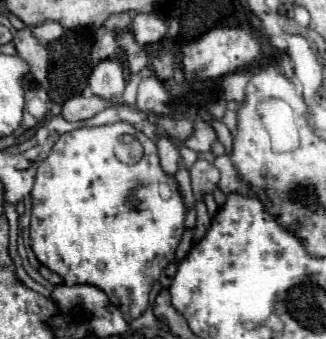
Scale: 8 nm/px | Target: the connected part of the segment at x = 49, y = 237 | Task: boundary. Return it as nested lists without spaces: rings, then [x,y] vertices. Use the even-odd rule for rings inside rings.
[[[116,122],[116,124],[108,124],[108,126],[98,126],[98,128],[80,128],[80,130],[72,130],[68,134],[62,134],[58,138],[58,142],[52,146],[50,154],[46,160],[40,162],[38,166],[38,172],[36,172],[36,196],[34,196],[34,188],[30,192],[32,196],[32,226],[30,226],[30,240],[32,240],[32,250],[36,254],[36,258],[48,266],[52,272],[56,272],[58,276],[62,276],[64,284],[68,286],[74,286],[74,284],[92,284],[100,290],[104,290],[104,294],[108,294],[110,302],[124,314],[126,322],[132,322],[136,320],[146,308],[148,308],[148,302],[150,302],[150,288],[152,284],[158,280],[160,272],[174,260],[174,252],[180,244],[180,238],[182,238],[182,232],[184,232],[184,218],[186,218],[186,208],[184,208],[184,200],[182,200],[182,194],[178,190],[178,182],[174,176],[168,176],[162,168],[160,168],[160,160],[158,160],[158,154],[156,154],[156,144],[146,138],[140,130],[136,130],[132,124],[126,124],[126,122]],[[122,134],[132,134],[140,140],[140,144],[144,146],[144,156],[140,162],[136,164],[122,164],[116,156],[114,156],[114,140]],[[116,162],[120,162],[120,198],[116,198]]]

